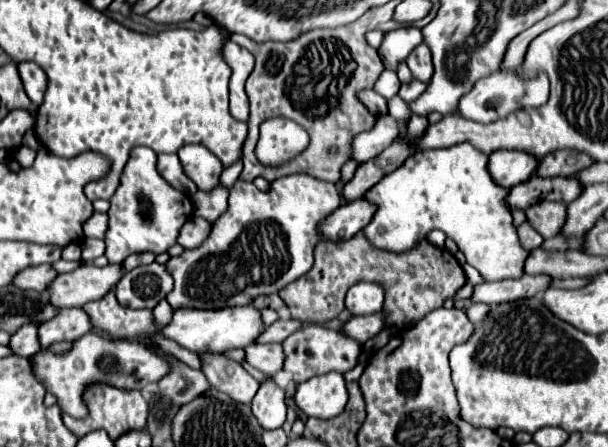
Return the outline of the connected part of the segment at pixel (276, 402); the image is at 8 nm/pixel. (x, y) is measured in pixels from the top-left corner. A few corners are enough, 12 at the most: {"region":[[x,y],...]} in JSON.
{"region":[[274,378],[260,382],[252,412],[266,430],[286,420],[284,390]]}

